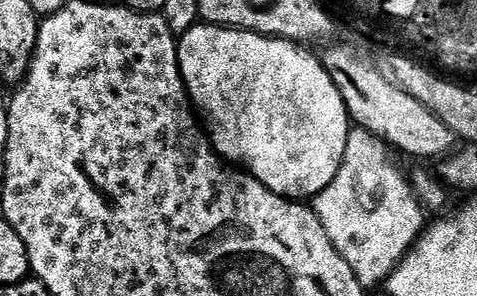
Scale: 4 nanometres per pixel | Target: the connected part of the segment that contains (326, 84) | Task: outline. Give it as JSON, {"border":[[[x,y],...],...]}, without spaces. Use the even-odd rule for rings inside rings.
{"border":[[[196,25],[190,27],[188,31],[178,40],[179,45],[179,72],[183,78],[184,85],[187,86],[187,94],[193,104],[194,110],[198,112],[204,120],[211,119],[215,128],[210,128],[209,138],[215,151],[222,159],[226,159],[232,165],[238,165],[247,174],[251,175],[261,185],[265,185],[273,193],[282,195],[285,199],[296,201],[307,201],[323,192],[337,177],[341,169],[341,161],[345,157],[345,141],[352,129],[353,123],[347,114],[347,106],[337,89],[333,85],[333,77],[323,68],[323,60],[318,54],[310,55],[306,46],[292,43],[289,39],[271,39],[267,35],[258,35],[252,31],[236,31],[229,27],[217,27],[214,25]]]}

